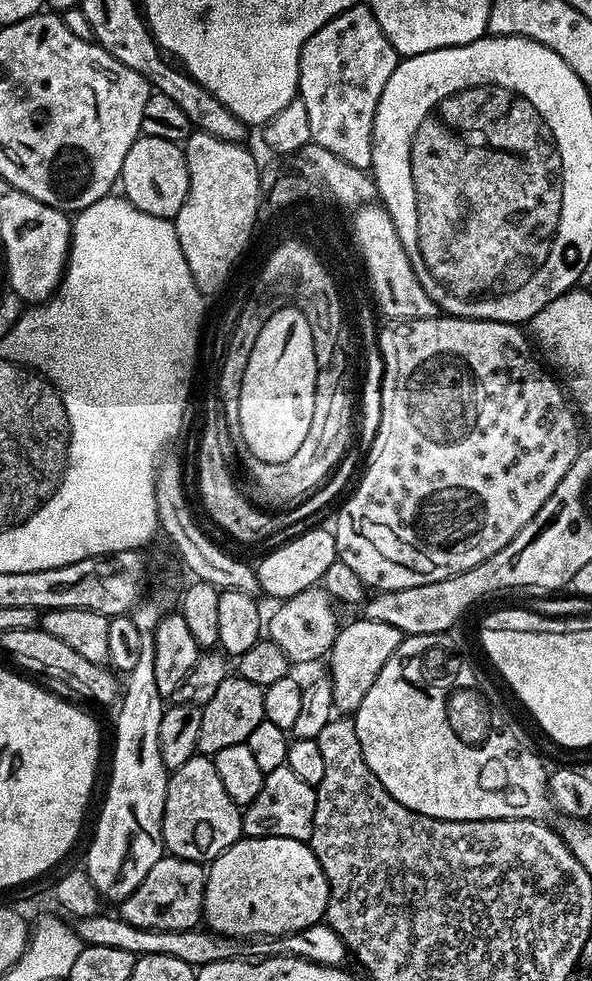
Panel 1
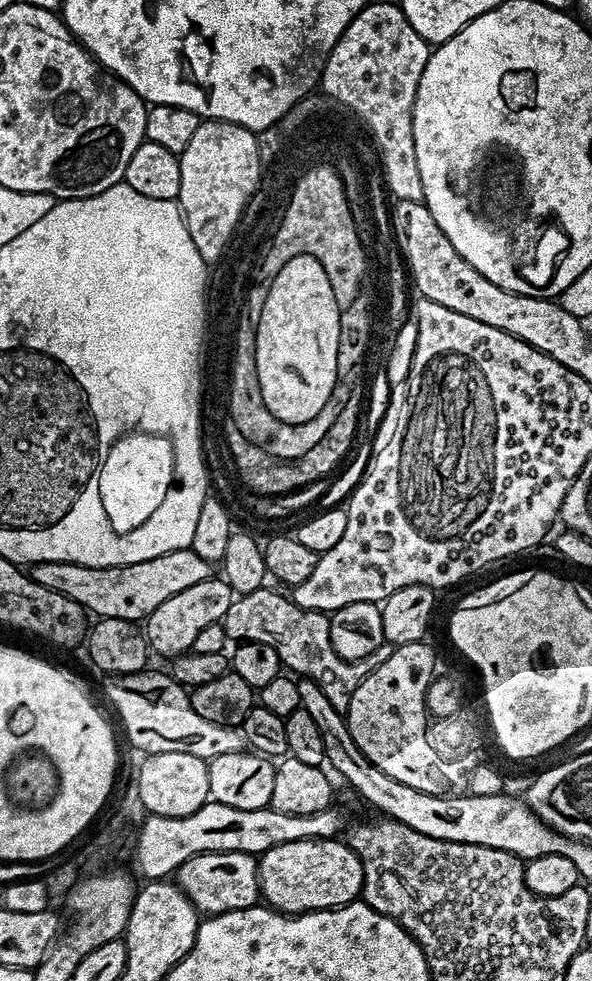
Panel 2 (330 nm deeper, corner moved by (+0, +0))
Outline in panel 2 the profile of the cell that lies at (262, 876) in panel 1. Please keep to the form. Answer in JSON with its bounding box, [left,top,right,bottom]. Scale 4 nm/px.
[267,838,364,914]

